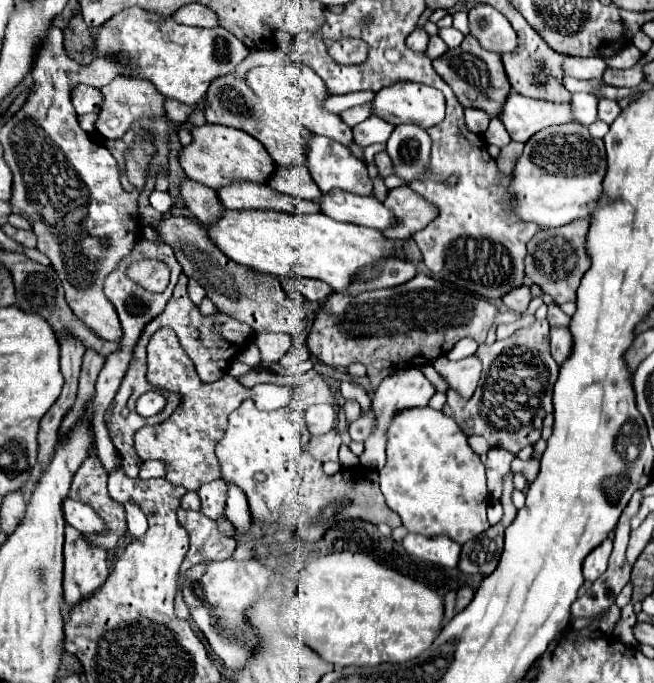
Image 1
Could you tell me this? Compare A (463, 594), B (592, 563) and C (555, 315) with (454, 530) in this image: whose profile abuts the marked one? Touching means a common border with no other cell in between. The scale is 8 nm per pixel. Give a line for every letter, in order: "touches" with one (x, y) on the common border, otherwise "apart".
A: apart
B: apart
C: apart

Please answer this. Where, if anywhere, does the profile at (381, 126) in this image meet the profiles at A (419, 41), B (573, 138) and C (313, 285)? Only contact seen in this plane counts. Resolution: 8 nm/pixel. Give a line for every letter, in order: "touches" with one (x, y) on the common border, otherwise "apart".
A: apart
B: apart
C: apart

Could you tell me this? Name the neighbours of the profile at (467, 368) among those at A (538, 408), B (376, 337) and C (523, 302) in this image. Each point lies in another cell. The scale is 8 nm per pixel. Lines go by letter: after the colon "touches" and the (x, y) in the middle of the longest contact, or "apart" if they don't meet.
A: touches (477, 382)
B: touches (438, 357)
C: apart

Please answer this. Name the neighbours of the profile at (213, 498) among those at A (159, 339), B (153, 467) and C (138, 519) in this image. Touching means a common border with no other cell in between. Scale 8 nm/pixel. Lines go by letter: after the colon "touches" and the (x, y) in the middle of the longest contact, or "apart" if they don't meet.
A: touches (207, 482)
B: apart
C: apart

